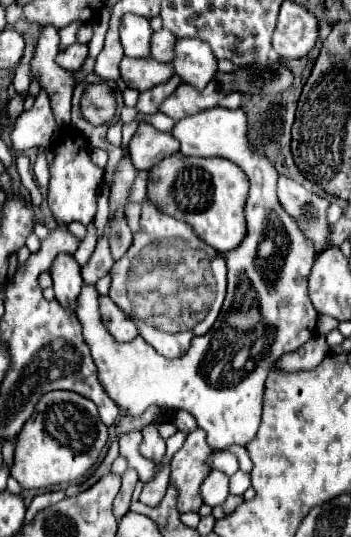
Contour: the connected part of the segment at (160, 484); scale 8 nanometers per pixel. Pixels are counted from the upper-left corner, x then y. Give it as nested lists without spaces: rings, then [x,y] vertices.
[[[169,462],[165,464],[163,472],[155,480],[151,480],[151,482],[147,482],[143,486],[139,502],[143,502],[145,506],[159,506],[161,500],[163,500],[163,496],[165,496],[167,484],[169,484]]]

